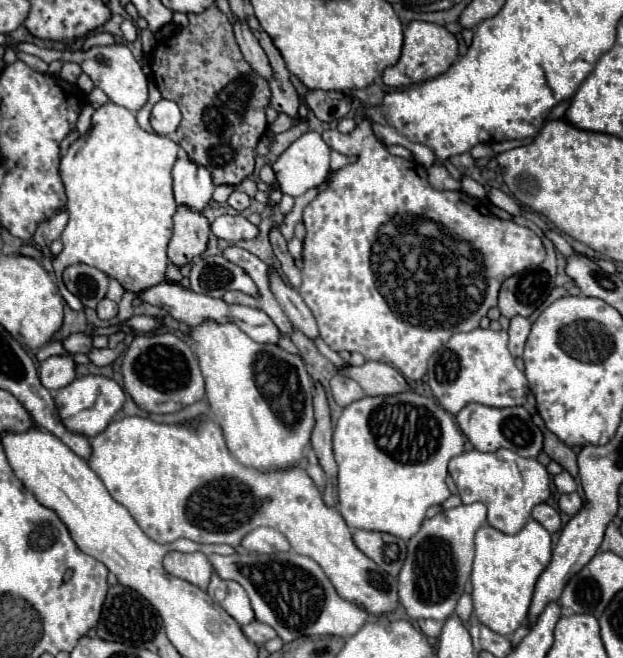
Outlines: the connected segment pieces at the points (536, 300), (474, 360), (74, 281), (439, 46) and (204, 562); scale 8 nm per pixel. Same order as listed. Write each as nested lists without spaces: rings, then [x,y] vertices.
[[[544,239],[546,245],[546,259],[536,269],[528,269],[524,273],[512,275],[502,283],[498,309],[504,317],[530,317],[542,303],[544,303],[544,289],[546,297],[554,289],[556,277],[556,251],[554,245]]]
[[[472,329],[468,333],[454,333],[428,363],[428,385],[438,403],[456,415],[466,403],[482,403],[488,407],[516,407],[526,403],[528,381],[514,365],[508,351],[508,333],[492,329]]]
[[[76,263],[64,269],[62,281],[66,289],[76,295],[84,307],[96,307],[102,297],[106,297],[108,291],[108,275],[104,275],[100,269]]]
[[[410,21],[404,29],[404,47],[396,65],[388,67],[382,75],[384,83],[390,87],[408,87],[432,77],[442,75],[458,59],[458,39],[442,25],[426,21]]]
[[[172,551],[164,557],[164,569],[170,575],[184,579],[184,581],[188,581],[200,589],[208,587],[208,581],[210,581],[212,571],[214,571],[208,557],[200,551],[196,551],[196,553]]]

